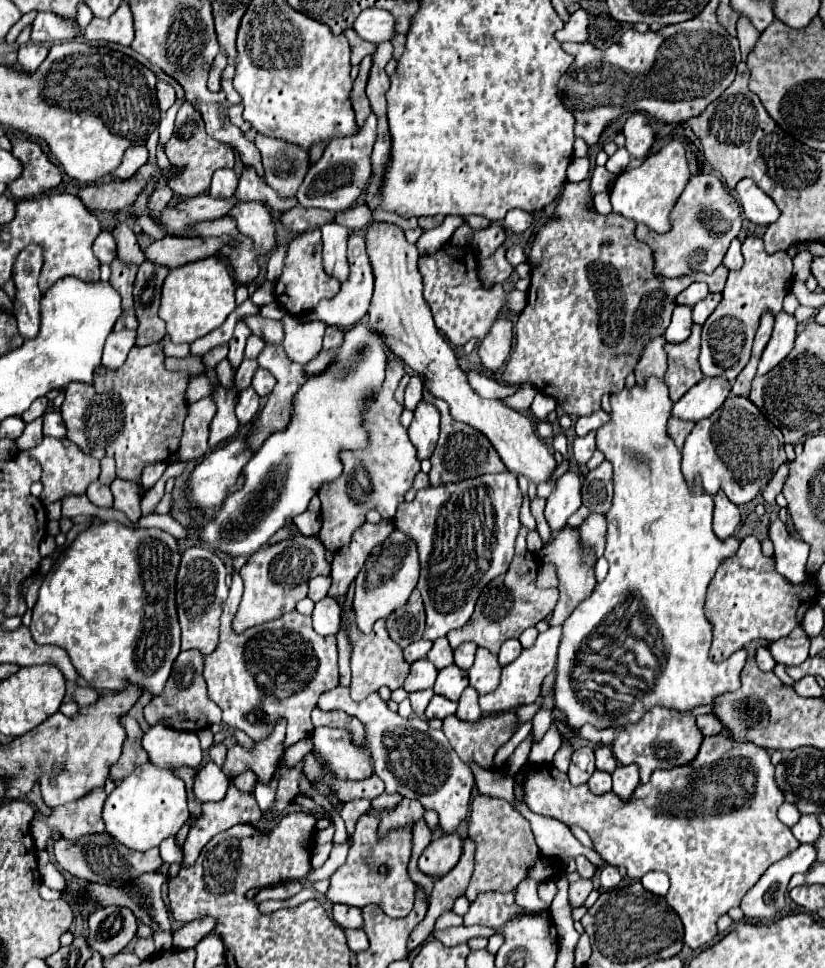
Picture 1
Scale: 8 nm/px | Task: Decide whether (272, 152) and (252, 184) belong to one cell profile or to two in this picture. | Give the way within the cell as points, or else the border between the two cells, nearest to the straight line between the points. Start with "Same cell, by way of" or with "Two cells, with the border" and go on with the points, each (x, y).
Two cells, with the border (264, 180), (265, 184), (275, 189), (275, 192), (280, 197), (289, 198), (294, 195)

